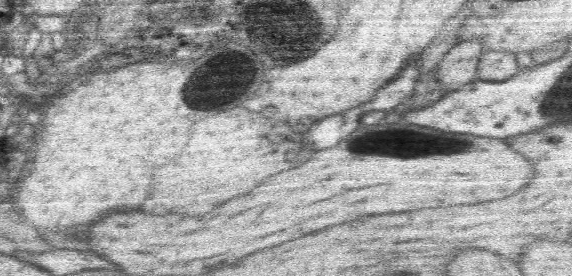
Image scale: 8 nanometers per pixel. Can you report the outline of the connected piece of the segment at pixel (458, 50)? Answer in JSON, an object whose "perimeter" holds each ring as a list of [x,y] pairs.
{"perimeter":[[[481,40],[458,43],[445,54],[436,71],[436,80],[443,86],[443,93],[460,90],[475,82],[482,57]]]}

